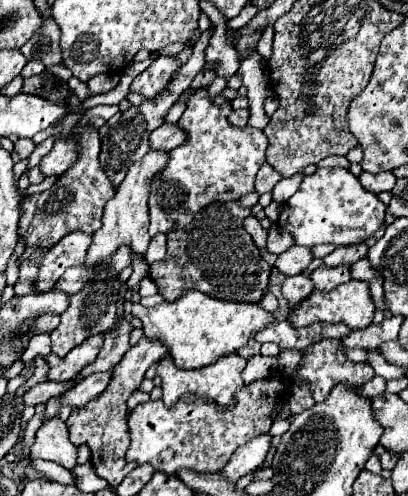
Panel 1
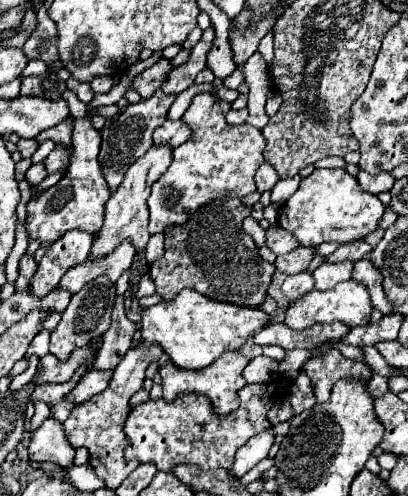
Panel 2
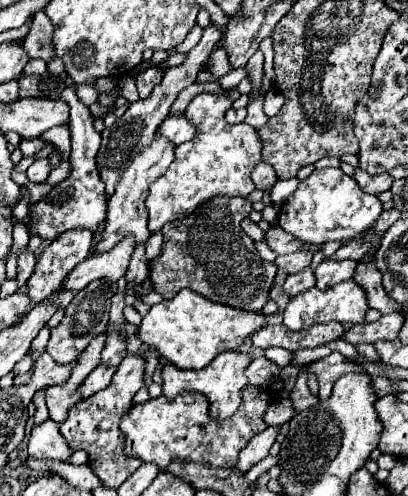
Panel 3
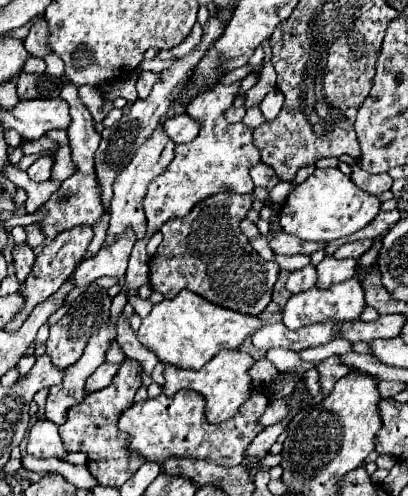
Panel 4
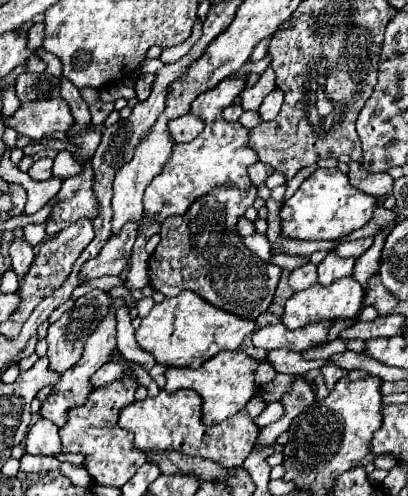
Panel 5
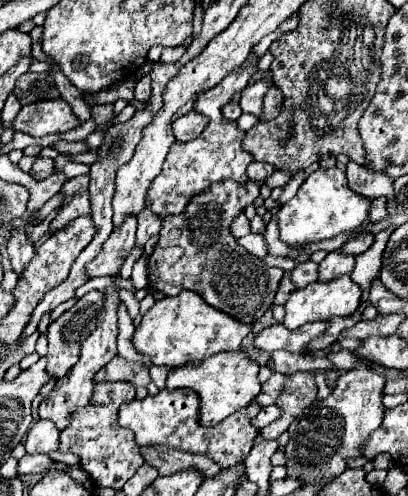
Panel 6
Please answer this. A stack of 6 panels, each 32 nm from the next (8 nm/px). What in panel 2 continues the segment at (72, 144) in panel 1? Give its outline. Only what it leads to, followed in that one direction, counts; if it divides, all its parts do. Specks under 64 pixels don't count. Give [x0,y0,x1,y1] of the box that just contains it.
[44,146,70,172]

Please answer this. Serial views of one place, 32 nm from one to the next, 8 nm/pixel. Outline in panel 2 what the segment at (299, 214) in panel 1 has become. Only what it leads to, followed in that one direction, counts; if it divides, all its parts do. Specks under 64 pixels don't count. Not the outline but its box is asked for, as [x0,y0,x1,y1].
[280,168,384,246]

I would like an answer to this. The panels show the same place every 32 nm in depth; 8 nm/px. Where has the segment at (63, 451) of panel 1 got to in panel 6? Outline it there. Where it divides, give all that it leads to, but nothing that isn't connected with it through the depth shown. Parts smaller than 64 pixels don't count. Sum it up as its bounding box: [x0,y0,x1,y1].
[24,420,58,454]

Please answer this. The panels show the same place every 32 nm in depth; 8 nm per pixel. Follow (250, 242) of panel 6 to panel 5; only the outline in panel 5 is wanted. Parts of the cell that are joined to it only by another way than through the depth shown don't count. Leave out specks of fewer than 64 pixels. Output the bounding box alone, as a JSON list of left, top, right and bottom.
[242,234,270,260]

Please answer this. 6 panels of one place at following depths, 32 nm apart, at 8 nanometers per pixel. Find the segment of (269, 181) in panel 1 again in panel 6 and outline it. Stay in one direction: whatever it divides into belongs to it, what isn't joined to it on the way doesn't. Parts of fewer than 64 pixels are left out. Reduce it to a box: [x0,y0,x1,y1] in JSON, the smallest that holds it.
[246,162,274,180]

